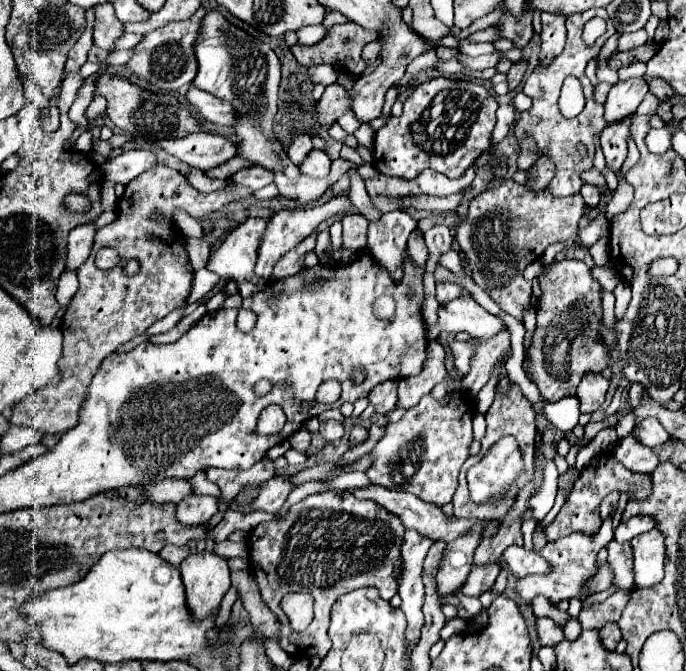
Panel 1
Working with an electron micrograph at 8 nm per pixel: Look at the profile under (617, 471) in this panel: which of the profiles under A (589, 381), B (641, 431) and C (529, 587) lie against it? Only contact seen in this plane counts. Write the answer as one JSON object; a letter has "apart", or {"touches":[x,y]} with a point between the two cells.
{"A":"apart","B":"apart","C":{"touches":[579,532]}}

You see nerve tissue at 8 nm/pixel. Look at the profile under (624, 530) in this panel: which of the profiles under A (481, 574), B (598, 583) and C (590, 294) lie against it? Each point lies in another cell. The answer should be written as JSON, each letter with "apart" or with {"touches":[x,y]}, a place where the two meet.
{"A":"apart","B":"apart","C":"apart"}

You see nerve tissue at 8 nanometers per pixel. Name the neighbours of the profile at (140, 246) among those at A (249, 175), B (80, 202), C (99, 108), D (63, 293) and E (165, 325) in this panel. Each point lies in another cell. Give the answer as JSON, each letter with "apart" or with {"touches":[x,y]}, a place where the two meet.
{"A":{"touches":[243,185]},"B":"apart","C":"apart","D":{"touches":[76,290]},"E":{"touches":[164,316]}}

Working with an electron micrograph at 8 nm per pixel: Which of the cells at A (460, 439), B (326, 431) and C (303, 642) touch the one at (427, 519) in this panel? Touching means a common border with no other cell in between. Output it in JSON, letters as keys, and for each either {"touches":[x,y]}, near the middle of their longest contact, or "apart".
{"A":{"touches":[408,492]},"B":"apart","C":{"touches":[379,506]}}

